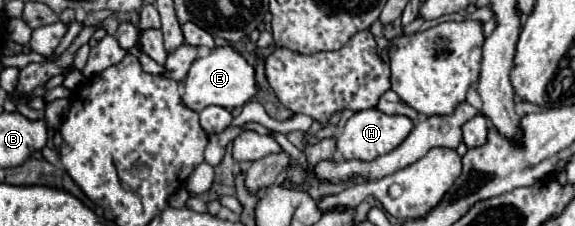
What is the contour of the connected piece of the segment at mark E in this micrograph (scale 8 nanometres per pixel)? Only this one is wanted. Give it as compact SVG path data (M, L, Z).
M229 45L217 47L207 57L195 59L191 63L191 69L183 81L183 89L185 89L185 93L181 97L183 105L197 111L197 113L209 105L237 109L237 107L243 107L257 93L255 69Z

